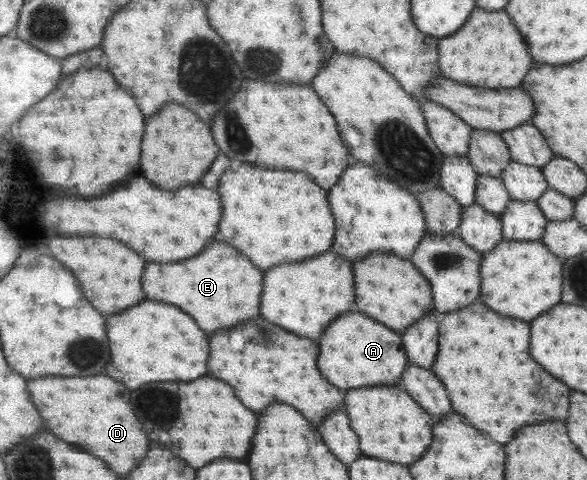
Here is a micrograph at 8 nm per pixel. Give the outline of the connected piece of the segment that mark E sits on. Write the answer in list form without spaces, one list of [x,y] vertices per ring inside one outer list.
[[[212,241],[204,253],[192,256],[188,261],[148,263],[143,287],[148,300],[180,305],[180,309],[192,313],[208,333],[214,333],[216,329],[232,327],[261,315],[263,276],[264,271],[234,247]]]

